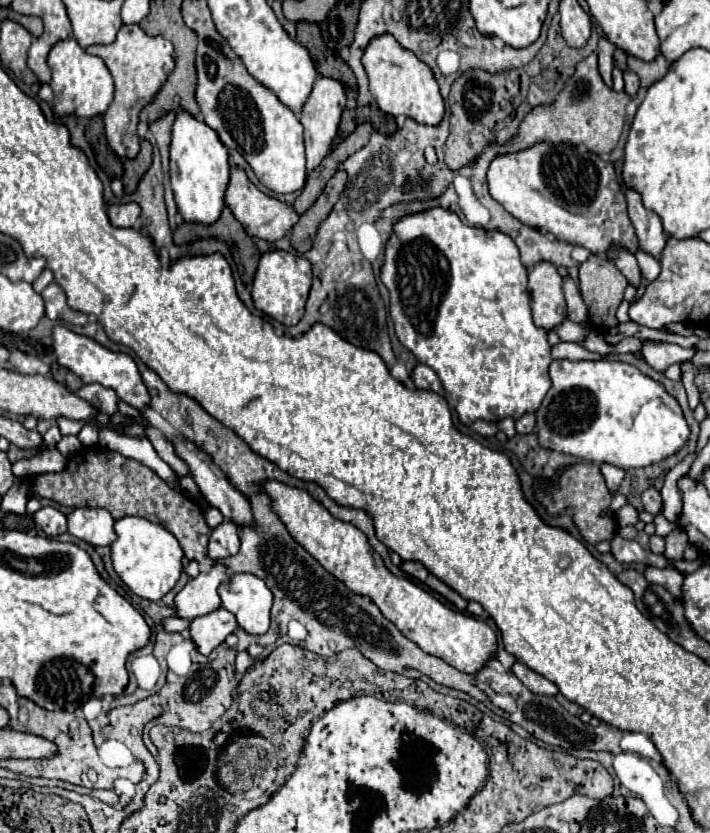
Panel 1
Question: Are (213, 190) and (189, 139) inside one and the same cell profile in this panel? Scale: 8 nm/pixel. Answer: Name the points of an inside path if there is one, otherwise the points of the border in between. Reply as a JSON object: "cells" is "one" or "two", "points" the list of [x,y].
{"cells":"one","points":[[198,165]]}

